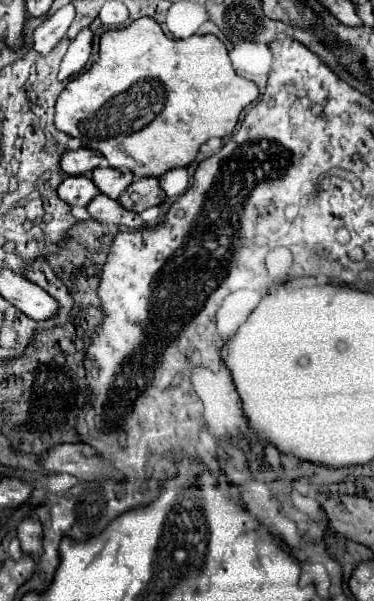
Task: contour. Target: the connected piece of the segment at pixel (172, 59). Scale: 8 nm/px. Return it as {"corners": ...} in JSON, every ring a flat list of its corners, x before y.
{"corners":[[139,18,135,22,131,22,129,26,125,28,119,28,119,30,107,30,103,36,101,36,101,46,99,46,99,58,97,62,93,62,93,66,83,72,81,76,77,76,75,80,71,80,67,84,67,88,61,92,59,100,57,100,57,106,55,106,55,126,61,130,61,132,67,132,69,136,75,136,83,142,85,148,91,148,91,150,99,150,111,168,127,168,131,170,135,176,163,176,167,170,173,170,173,168,185,168,189,166,195,156,199,154,201,146,211,140,211,138,225,138,227,134,233,132,235,124,237,124,237,118,241,114,241,110,251,104,255,98,259,96,259,90,255,86,255,82,247,80,247,78,241,78,237,76,237,72,233,70,231,66,231,60,229,60,229,54,227,54,227,48,221,44,221,40,217,36,199,36,199,34,193,34,185,40,173,40,173,38,167,38,161,30,161,26,153,20,153,18]]}

